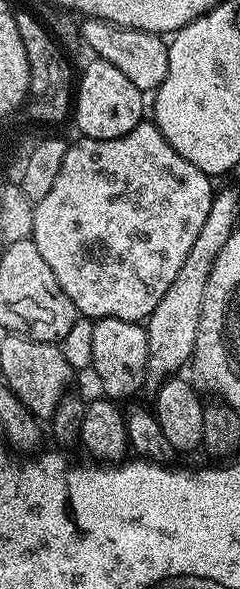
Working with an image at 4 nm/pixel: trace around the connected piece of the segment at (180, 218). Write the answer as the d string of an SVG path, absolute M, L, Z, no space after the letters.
M148 120L139 122L132 132L112 140L79 137L77 141L71 141L67 145L64 163L60 164L60 174L52 184L51 191L36 204L31 239L36 244L40 256L44 256L48 268L52 268L52 276L56 276L56 280L60 280L60 288L64 288L68 300L72 300L79 315L91 320L119 318L141 323L149 318L150 313L160 303L164 292L170 288L167 276L176 278L176 274L179 273L182 263L190 251L188 246L193 245L197 237L196 232L200 232L200 228L204 228L204 219L208 217L208 208L212 197L211 179L200 168L196 168L188 160L184 160L184 156L180 156L180 152L176 152L172 148L172 144L168 144L167 138L163 136L158 126Z

